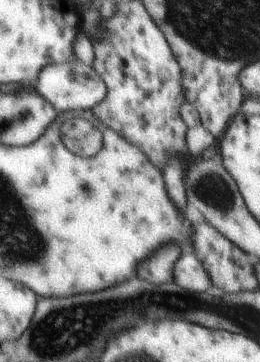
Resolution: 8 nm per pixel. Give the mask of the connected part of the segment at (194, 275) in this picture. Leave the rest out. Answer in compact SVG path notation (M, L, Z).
M182 251L182 259L178 257L174 263L174 283L188 291L206 291L210 287L210 279L202 269L200 261L192 251Z

